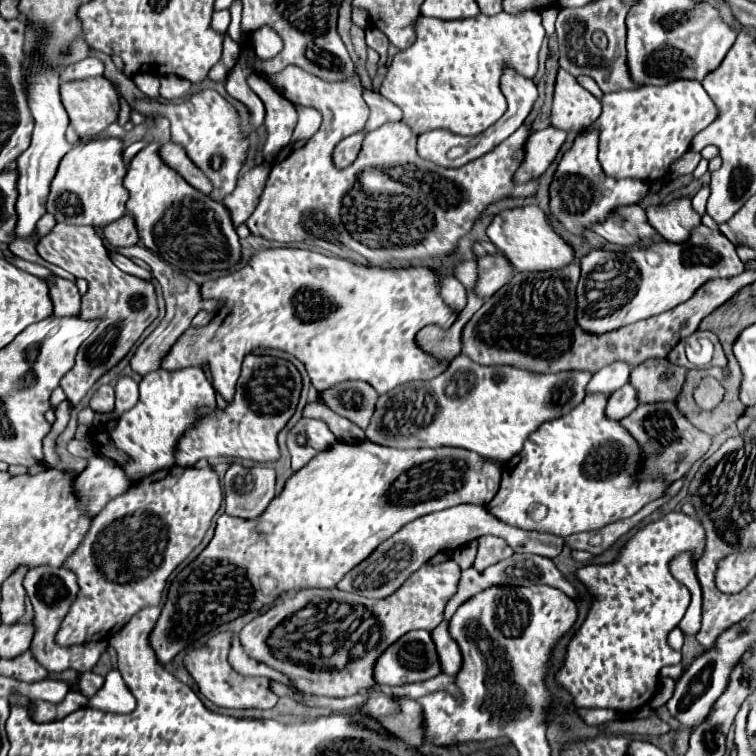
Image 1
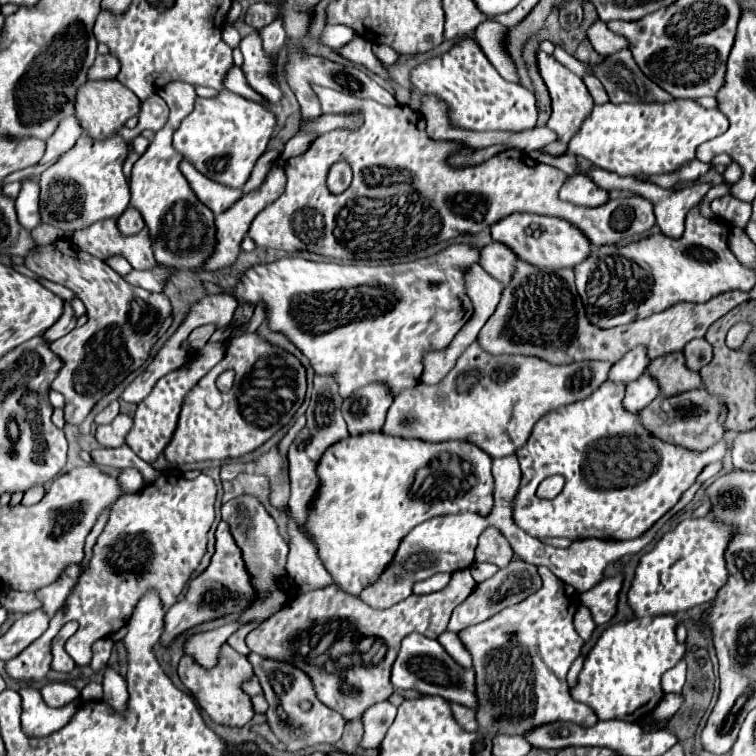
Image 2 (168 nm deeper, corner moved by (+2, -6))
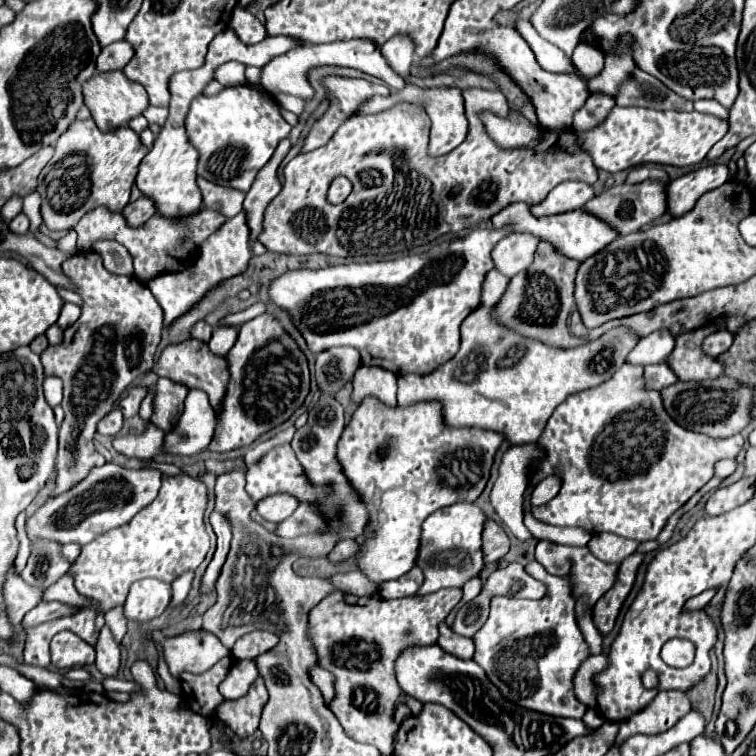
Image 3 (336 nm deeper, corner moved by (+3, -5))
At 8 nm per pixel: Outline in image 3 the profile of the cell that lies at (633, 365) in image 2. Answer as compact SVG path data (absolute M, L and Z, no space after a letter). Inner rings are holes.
M659 329L659 331L653 331L651 335L639 339L635 349L629 353L627 361L629 363L641 363L641 365L661 363L669 357L673 347L675 347L673 333L669 329Z

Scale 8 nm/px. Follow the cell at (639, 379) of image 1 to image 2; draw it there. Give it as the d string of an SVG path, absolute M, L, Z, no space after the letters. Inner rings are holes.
M682 352L666 354L650 360L646 372L658 382L660 396L678 396L682 392L690 392L702 386L702 378L698 372L692 372L684 366Z

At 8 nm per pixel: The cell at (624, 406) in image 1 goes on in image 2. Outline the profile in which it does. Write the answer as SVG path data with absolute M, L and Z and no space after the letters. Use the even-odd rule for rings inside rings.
M644 374L638 380L626 384L626 394L624 394L624 408L628 412L640 412L642 408L646 408L646 404L650 404L654 398L658 396L658 384L652 376Z

